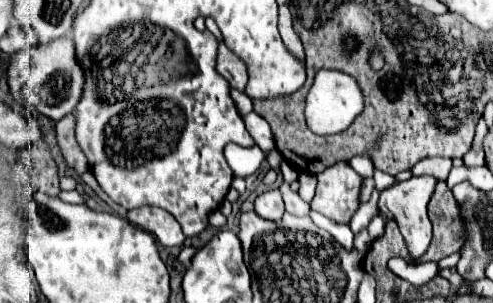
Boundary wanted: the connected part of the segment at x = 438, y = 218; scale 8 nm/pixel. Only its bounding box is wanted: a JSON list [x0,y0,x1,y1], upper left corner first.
[427,181,463,258]

